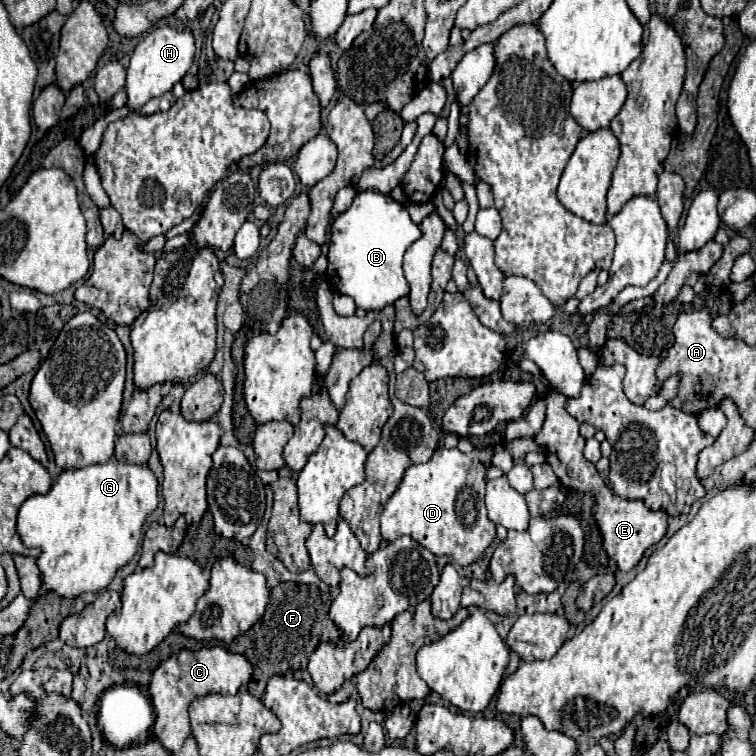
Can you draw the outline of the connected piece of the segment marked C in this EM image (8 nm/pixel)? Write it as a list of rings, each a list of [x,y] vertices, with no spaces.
[[[222,645],[204,647],[198,651],[182,649],[180,653],[170,655],[154,669],[150,681],[150,699],[156,711],[154,735],[170,753],[176,753],[182,747],[182,743],[190,737],[190,721],[188,721],[190,701],[194,697],[208,693],[236,695],[240,687],[250,681],[250,677],[252,677],[252,663],[244,655],[232,653]]]

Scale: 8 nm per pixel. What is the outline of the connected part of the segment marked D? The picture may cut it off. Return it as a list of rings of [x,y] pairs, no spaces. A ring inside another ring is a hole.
[[[438,447],[428,463],[412,465],[404,473],[396,493],[386,503],[380,523],[384,541],[410,535],[434,555],[450,555],[462,567],[474,563],[496,537],[496,525],[486,517],[484,487],[494,449],[460,453],[456,447]],[[464,491],[464,499],[458,499]]]

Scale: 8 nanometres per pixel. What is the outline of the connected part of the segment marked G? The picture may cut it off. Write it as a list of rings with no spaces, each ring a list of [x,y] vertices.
[[[110,459],[80,469],[64,469],[46,495],[32,495],[18,513],[18,533],[28,547],[38,547],[42,555],[36,559],[46,589],[62,597],[78,597],[86,591],[106,589],[114,573],[124,567],[138,551],[144,519],[158,507],[158,479],[152,469],[136,463]]]

